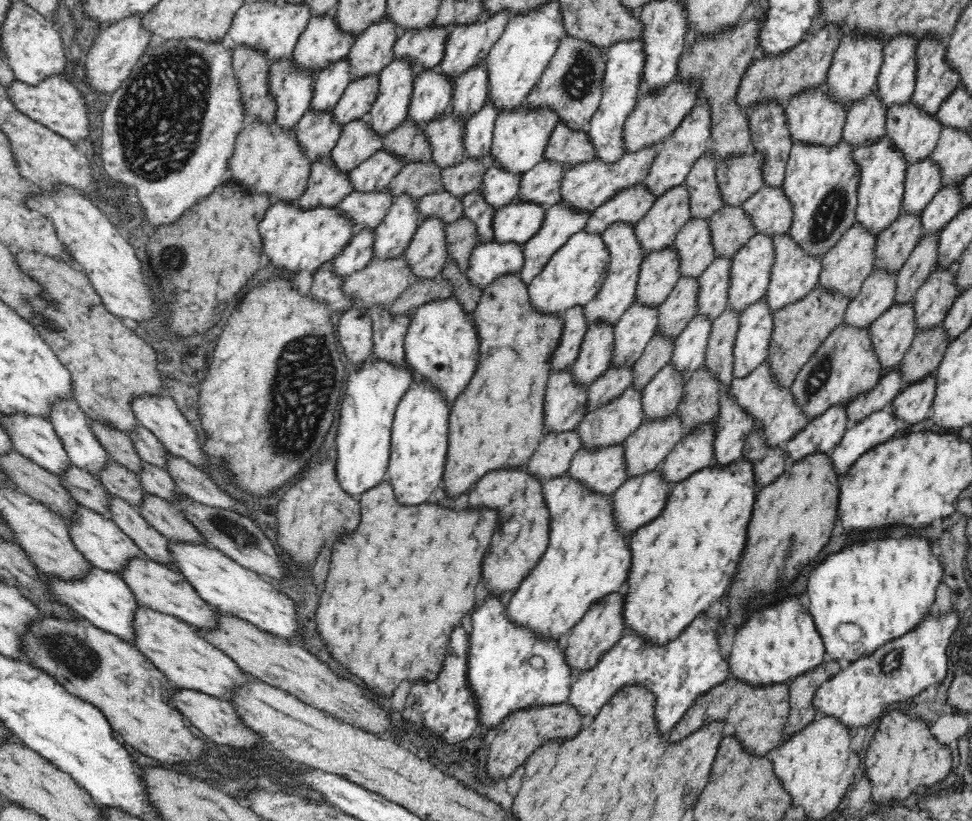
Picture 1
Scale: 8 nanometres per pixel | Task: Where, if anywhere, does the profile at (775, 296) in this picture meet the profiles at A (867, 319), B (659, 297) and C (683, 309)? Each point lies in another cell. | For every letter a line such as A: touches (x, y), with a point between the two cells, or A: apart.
A: apart
B: apart
C: apart

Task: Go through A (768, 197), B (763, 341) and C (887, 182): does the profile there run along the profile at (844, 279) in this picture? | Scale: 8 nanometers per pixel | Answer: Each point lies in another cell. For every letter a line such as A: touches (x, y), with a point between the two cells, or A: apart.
A: apart
B: apart
C: touches (866, 230)

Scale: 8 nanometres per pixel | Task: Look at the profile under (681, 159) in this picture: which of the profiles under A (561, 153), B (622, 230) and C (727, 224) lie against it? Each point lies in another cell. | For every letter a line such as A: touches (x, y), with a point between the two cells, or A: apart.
A: apart
B: apart
C: apart

